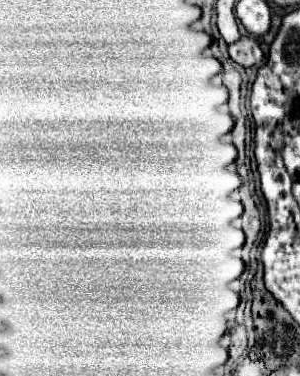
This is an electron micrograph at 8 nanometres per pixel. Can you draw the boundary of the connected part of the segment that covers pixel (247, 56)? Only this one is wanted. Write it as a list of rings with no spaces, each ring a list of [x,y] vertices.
[[[243,35],[237,43],[229,45],[229,55],[235,63],[243,65],[245,69],[251,69],[263,63],[263,51],[251,35]]]

